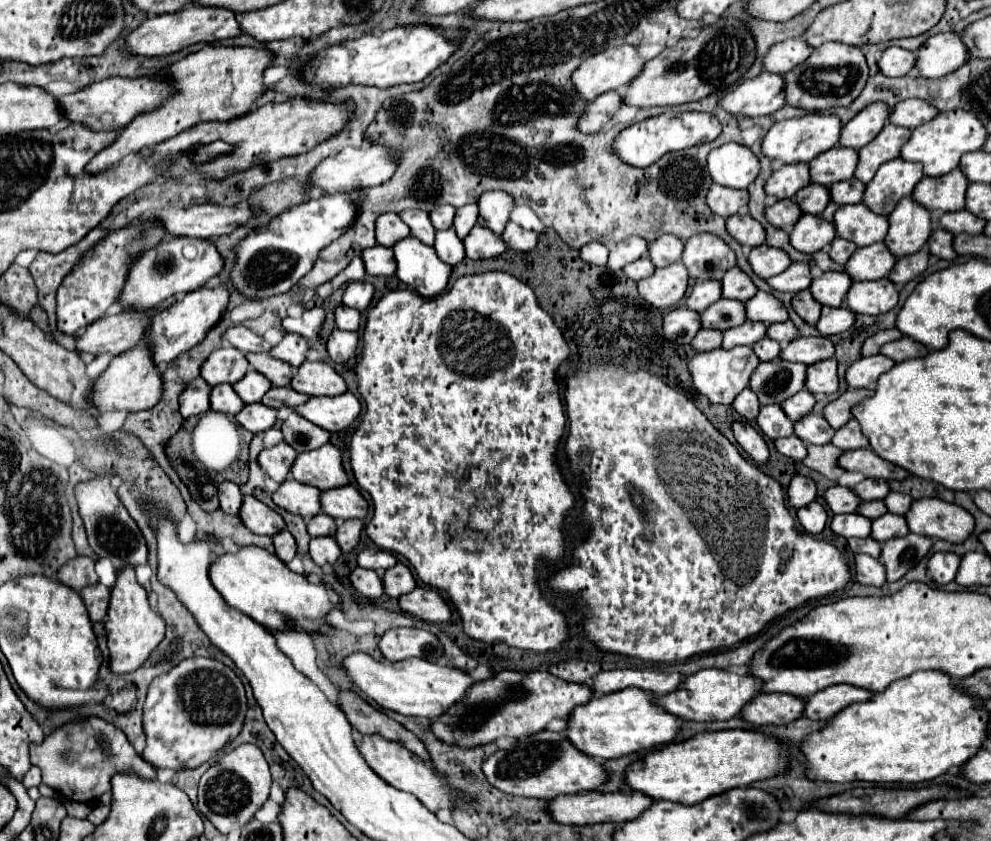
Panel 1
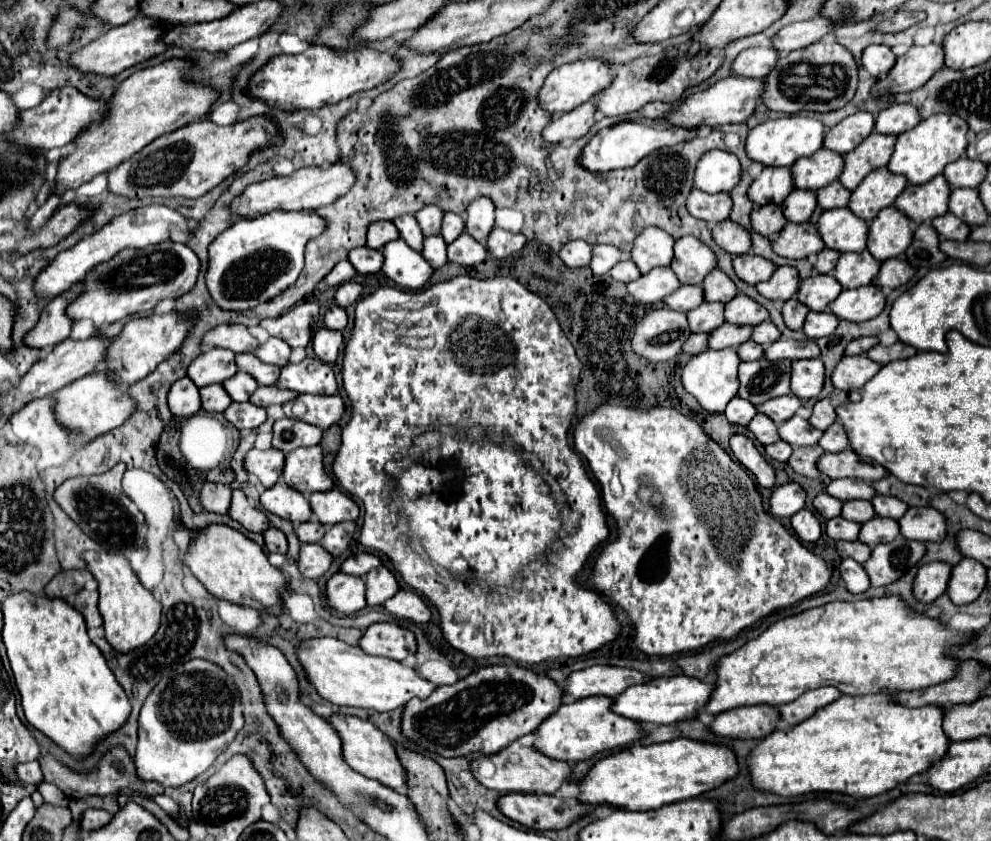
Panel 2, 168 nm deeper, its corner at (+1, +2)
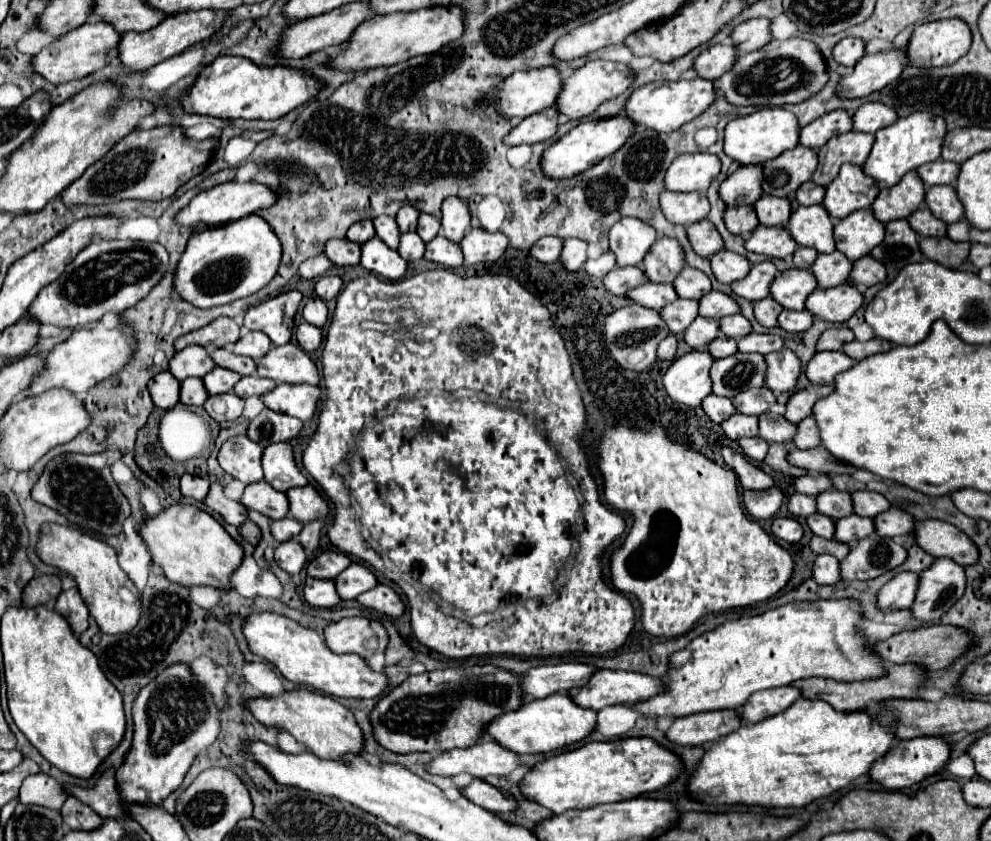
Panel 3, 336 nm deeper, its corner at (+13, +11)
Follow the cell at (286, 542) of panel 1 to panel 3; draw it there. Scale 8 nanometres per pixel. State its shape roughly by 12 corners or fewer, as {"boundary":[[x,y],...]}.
{"boundary":[[252,520],[238,528],[240,536],[252,546],[260,542],[260,528]]}

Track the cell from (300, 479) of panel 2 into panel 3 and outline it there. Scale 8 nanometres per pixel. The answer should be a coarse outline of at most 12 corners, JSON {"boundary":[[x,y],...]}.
{"boundary":[[286,442],[264,448],[264,480],[278,492],[308,484]]}

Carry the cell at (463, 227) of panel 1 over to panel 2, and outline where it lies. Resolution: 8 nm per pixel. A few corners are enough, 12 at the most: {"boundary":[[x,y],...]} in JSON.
{"boundary":[[446,213],[442,237],[452,243],[464,233],[464,217]]}

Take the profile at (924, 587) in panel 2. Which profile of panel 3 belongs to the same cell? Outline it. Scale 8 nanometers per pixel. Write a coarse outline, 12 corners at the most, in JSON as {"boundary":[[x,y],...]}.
{"boundary":[[900,572],[878,592],[878,608],[904,610],[916,598],[918,574]]}

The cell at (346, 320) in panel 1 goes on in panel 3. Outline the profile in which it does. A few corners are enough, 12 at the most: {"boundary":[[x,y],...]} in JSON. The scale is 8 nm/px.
{"boundary":[[310,298],[302,318],[322,328],[328,318],[324,300]]}

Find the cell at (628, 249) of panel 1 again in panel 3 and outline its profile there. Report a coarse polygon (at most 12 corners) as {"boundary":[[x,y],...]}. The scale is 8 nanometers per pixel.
{"boundary":[[578,238],[564,240],[560,262],[578,272],[586,262],[588,244]]}

